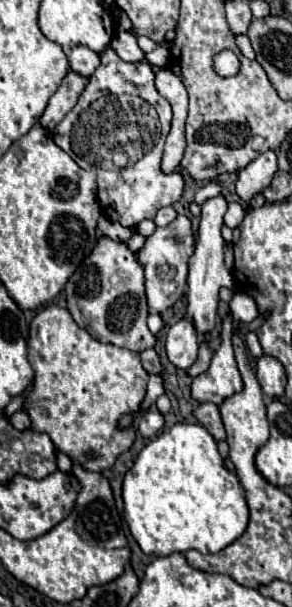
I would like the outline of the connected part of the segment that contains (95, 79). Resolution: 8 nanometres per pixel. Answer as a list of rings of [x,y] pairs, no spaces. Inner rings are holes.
[[[107,48],[77,104],[53,132],[61,150],[81,168],[97,174],[103,214],[127,228],[135,228],[145,218],[155,218],[159,208],[175,204],[183,194],[181,174],[161,172],[161,154],[173,112],[171,104],[155,90],[153,78],[149,64],[123,62]]]

